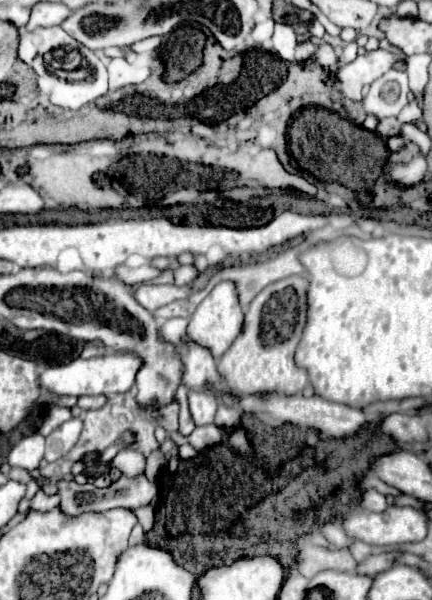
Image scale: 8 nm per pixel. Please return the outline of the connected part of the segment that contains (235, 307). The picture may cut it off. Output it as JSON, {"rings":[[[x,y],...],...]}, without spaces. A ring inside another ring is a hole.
{"rings":[[[223,281],[203,299],[203,303],[191,315],[189,325],[187,325],[187,337],[193,343],[209,349],[211,355],[215,359],[219,359],[231,347],[231,343],[237,339],[241,327],[243,327],[243,311],[239,307],[239,301],[237,301],[237,295],[235,295],[235,285]]]}

